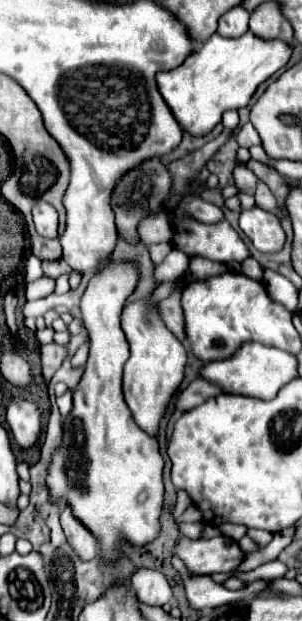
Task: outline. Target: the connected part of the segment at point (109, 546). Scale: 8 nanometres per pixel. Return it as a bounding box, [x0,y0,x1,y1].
[45,262,165,562]

